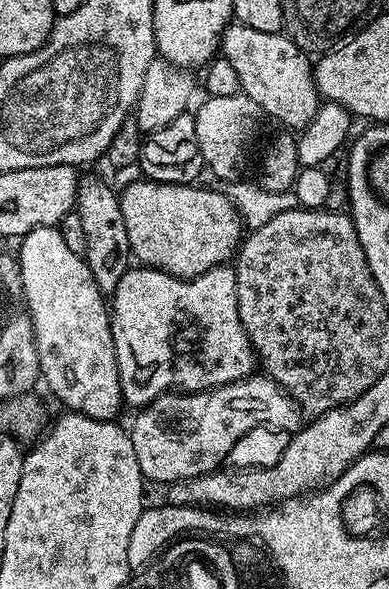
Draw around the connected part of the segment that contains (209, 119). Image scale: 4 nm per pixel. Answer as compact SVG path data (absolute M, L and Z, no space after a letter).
M242 92L233 96L208 97L206 101L200 104L199 110L194 111L197 144L203 165L219 178L238 179L239 169L247 158L247 149L250 148L251 141L259 130L259 118L261 119L259 106L249 95Z

